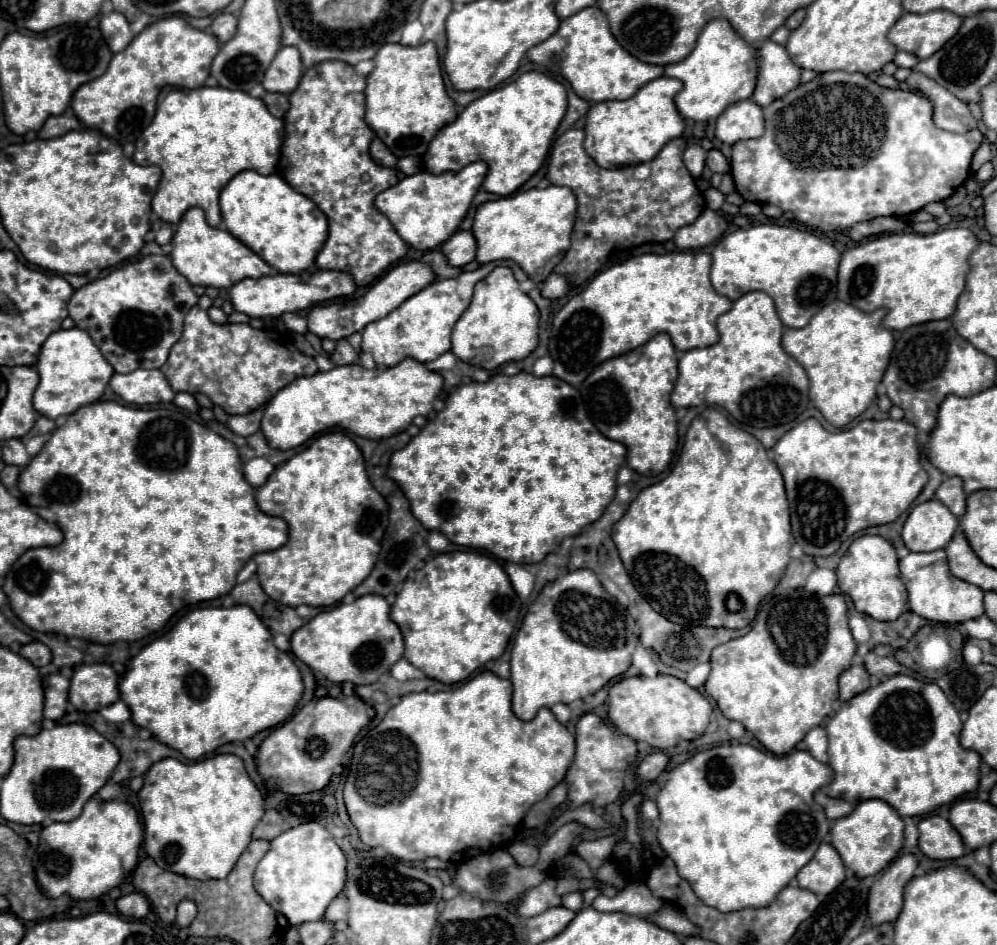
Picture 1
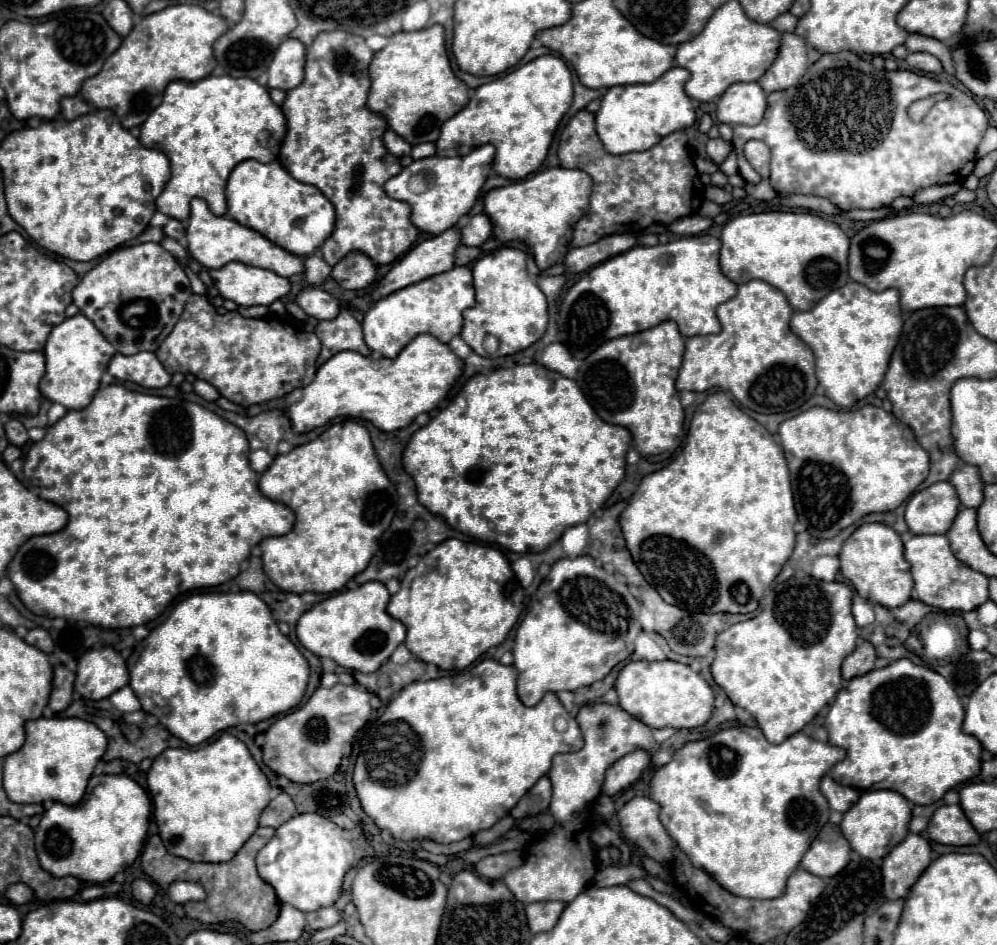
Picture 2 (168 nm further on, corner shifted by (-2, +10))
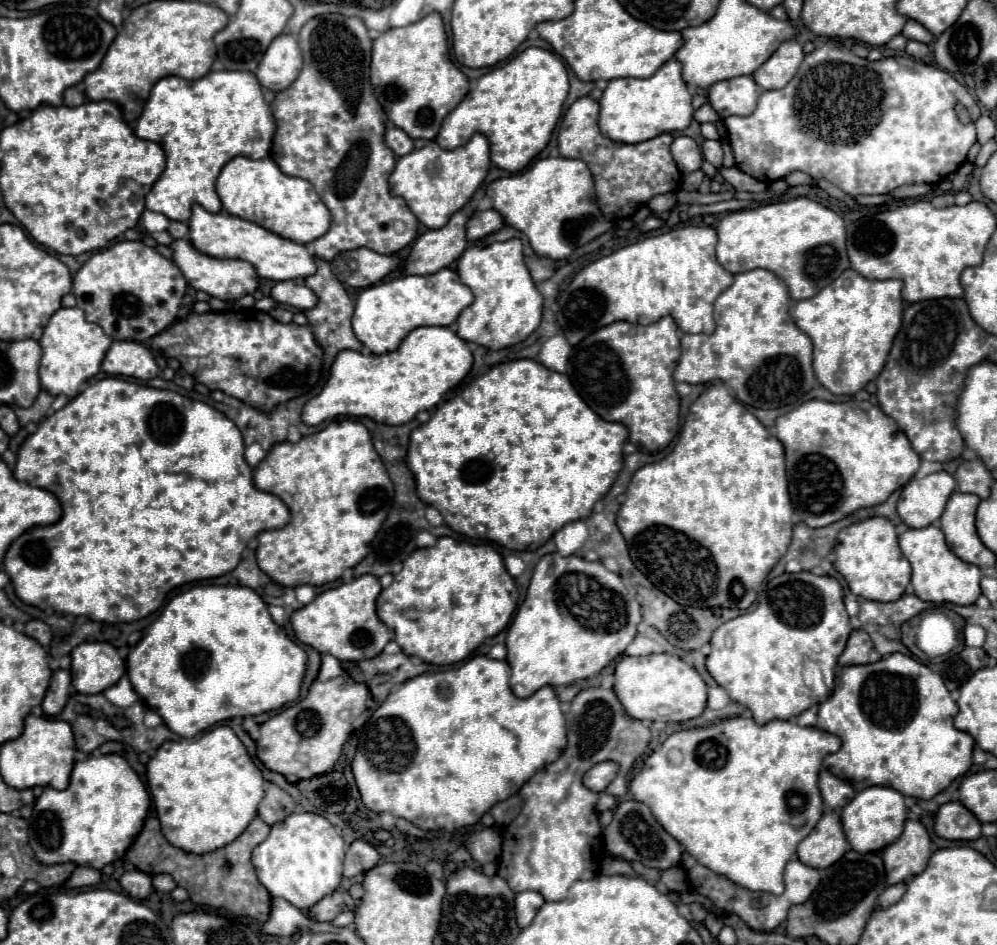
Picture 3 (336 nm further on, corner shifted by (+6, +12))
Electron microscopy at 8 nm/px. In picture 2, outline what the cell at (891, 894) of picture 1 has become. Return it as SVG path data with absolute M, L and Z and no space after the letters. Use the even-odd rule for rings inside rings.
M909 833L881 865L883 875L883 897L903 899L911 885L919 879L925 867L931 863L931 847L925 837ZM907 891L907 893L905 893Z

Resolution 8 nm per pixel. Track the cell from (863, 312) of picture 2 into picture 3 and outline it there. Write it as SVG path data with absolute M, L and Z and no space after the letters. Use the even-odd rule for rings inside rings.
M845 269L815 297L795 301L789 309L797 327L811 337L815 375L831 393L855 395L881 373L901 327L901 287L899 279L867 279L853 269Z

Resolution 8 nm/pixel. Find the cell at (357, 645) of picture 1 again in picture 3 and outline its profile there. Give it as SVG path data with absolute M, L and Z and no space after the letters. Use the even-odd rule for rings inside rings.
M361 575L349 583L341 583L335 589L319 593L315 601L291 615L291 625L297 639L311 645L321 655L329 653L339 661L361 661L377 657L393 639L393 631L375 613L375 601L379 593L381 585L375 575Z

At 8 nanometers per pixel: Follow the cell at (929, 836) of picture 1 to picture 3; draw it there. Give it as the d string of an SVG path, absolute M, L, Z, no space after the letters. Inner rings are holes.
M945 803L937 811L935 833L951 841L971 841L981 837L981 823L963 803Z

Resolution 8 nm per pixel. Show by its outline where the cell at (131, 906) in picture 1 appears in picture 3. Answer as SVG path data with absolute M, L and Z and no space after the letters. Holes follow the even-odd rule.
M127 871L121 877L121 887L133 897L133 899L145 899L153 885L151 885L151 875L143 873L143 871Z

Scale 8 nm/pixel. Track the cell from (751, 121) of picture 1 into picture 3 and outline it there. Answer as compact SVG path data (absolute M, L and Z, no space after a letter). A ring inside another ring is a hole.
M741 75L711 85L707 99L723 119L729 115L749 115L757 107L759 89L751 75Z

